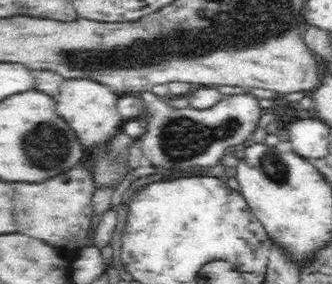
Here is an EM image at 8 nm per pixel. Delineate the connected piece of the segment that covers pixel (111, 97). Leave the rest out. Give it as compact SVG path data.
M65 80L60 93L54 97L58 116L66 122L68 128L74 131L74 136L80 143L80 149L87 159L88 155L102 145L106 145L116 134L122 130L122 119L117 108L119 95L99 83L88 80Z

